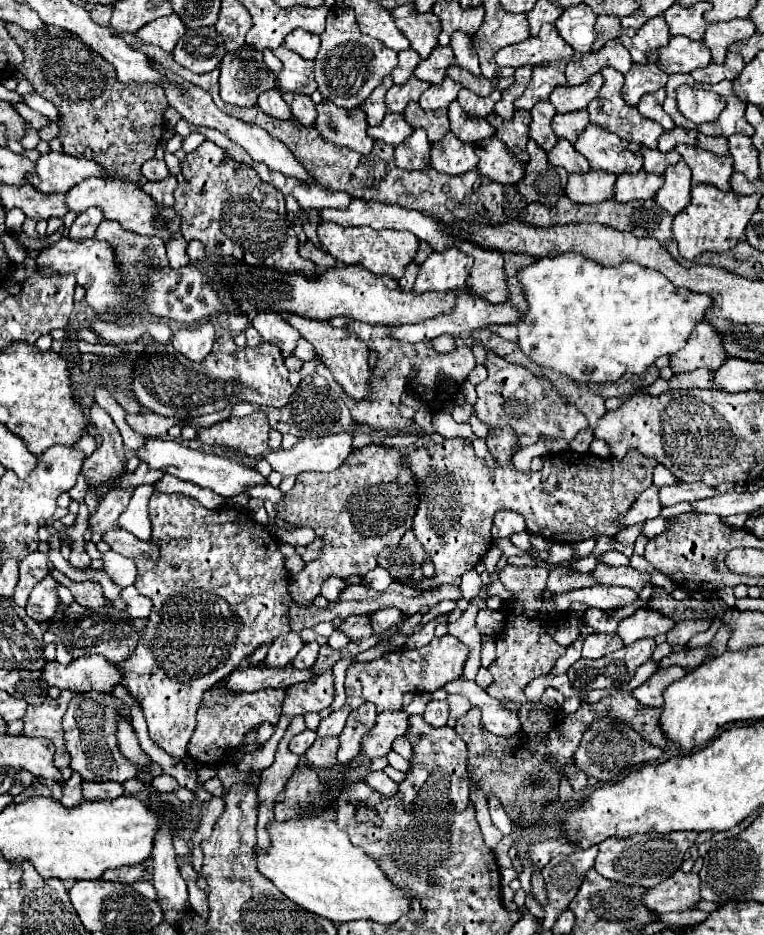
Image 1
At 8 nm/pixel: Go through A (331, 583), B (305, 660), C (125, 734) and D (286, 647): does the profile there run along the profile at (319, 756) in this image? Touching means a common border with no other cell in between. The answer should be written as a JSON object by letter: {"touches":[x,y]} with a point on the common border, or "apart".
{"A":"apart","B":"apart","C":"apart","D":"apart"}

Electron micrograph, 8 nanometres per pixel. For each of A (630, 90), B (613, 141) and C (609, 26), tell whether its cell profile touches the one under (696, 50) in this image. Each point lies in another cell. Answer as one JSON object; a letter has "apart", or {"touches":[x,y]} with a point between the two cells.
{"A":{"touches":[660,67]},"B":"apart","C":"apart"}

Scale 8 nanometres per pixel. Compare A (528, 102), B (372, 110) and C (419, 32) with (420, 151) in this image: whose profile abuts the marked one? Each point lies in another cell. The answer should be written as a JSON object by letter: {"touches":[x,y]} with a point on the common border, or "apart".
{"A":"apart","B":"apart","C":"apart"}

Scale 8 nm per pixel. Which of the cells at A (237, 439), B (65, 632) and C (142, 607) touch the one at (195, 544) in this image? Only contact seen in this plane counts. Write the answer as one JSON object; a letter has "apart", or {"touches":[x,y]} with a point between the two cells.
{"A":"apart","B":{"touches":[137,643]},"C":{"touches":[146,597]}}

